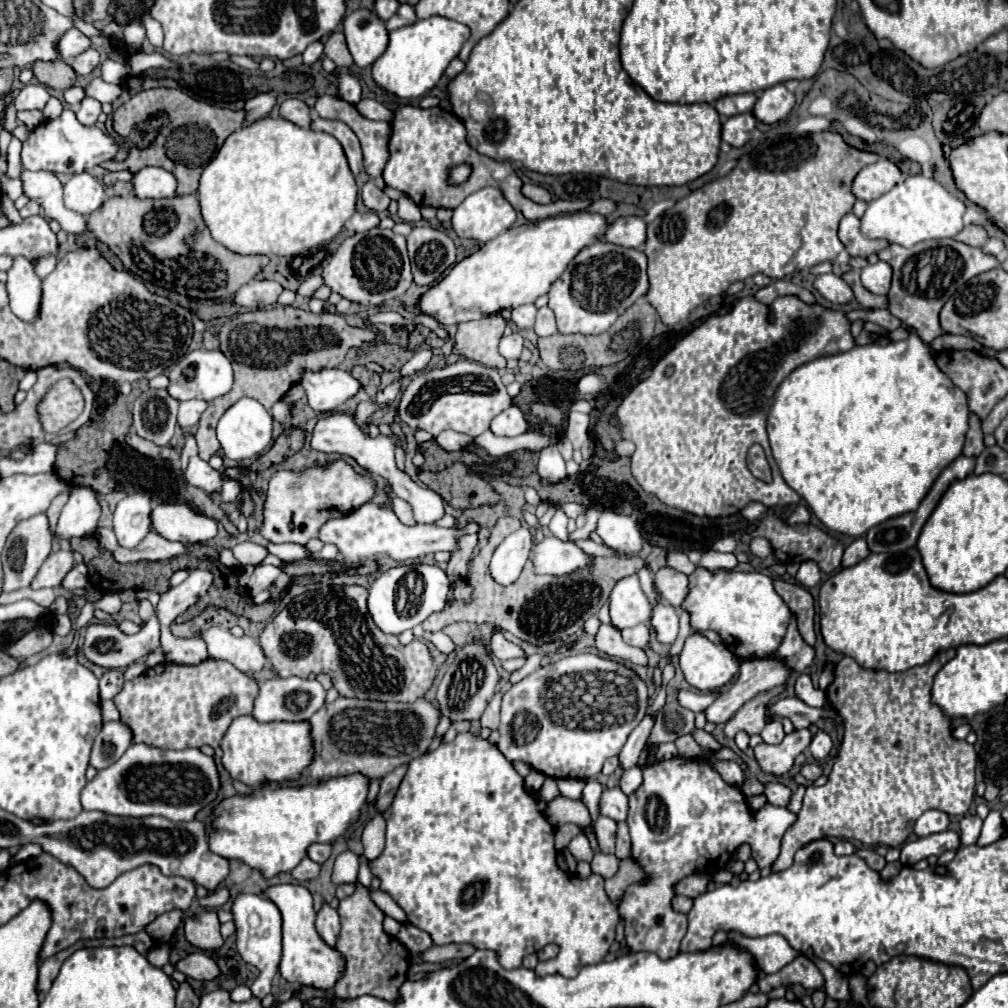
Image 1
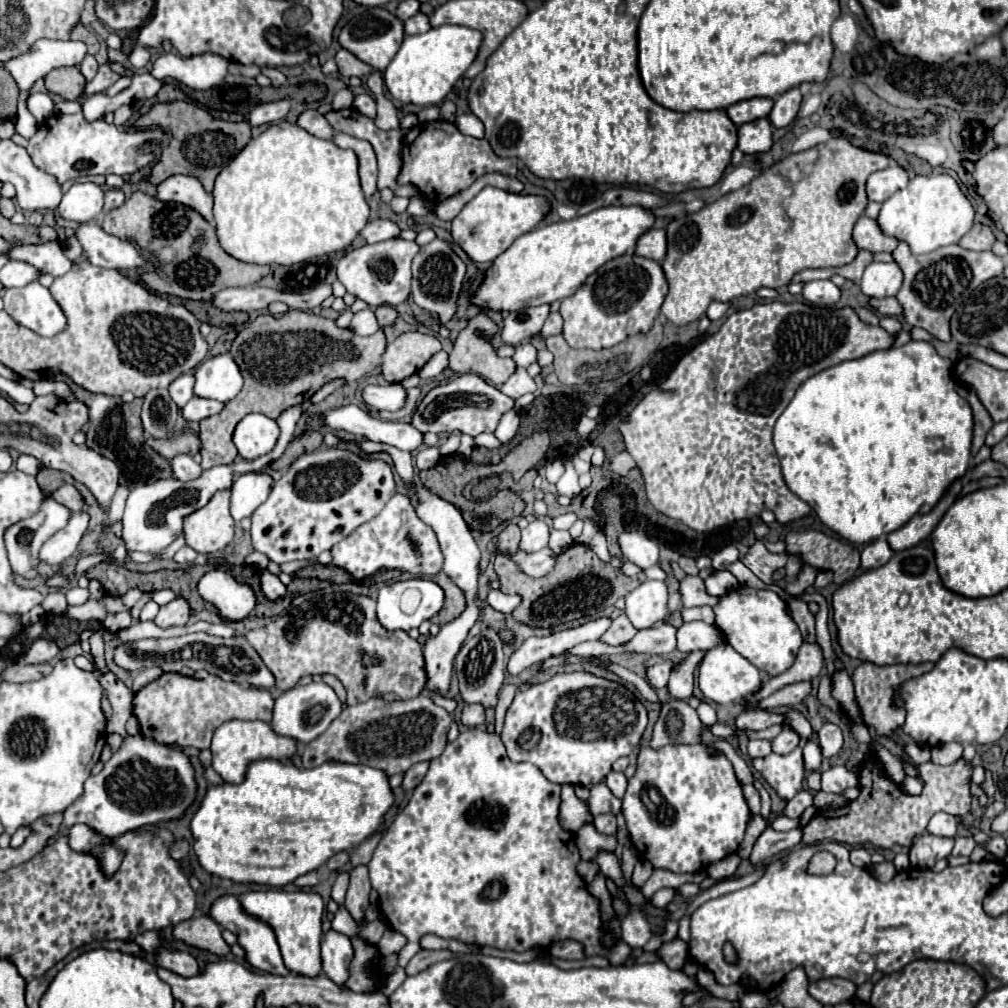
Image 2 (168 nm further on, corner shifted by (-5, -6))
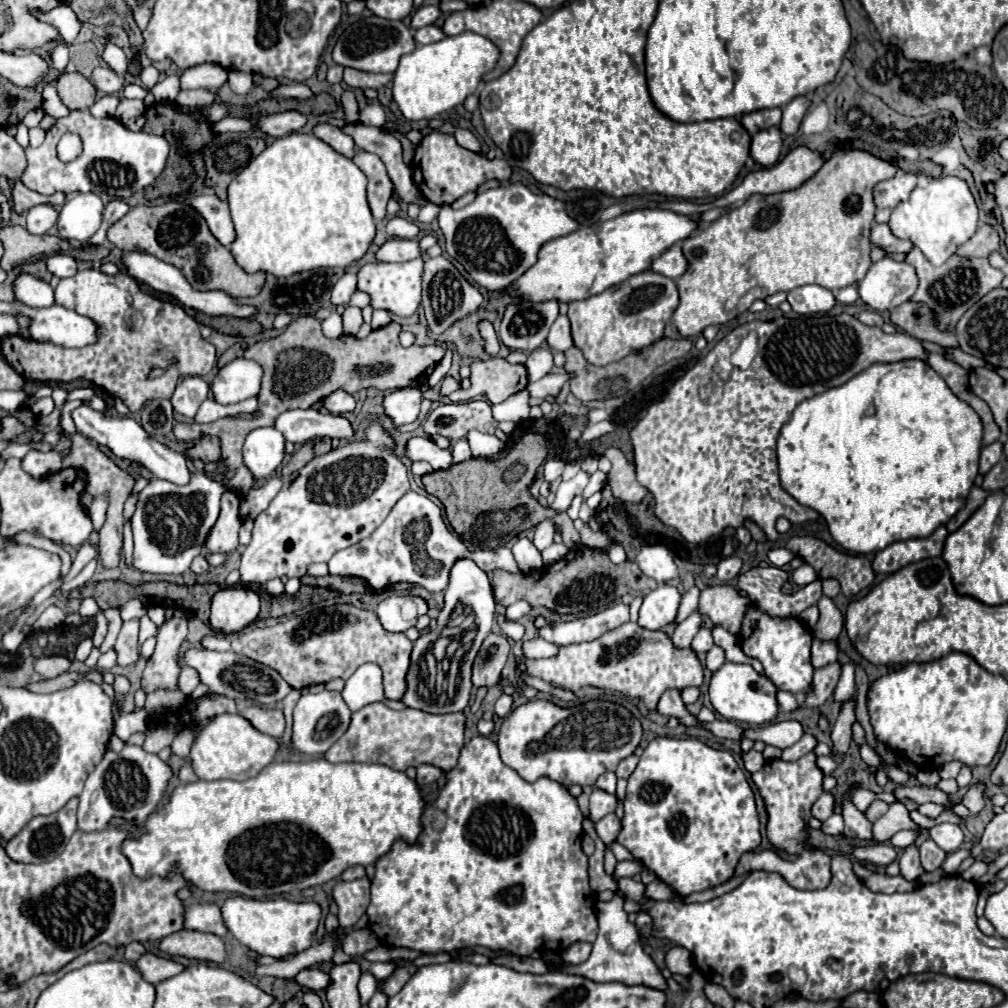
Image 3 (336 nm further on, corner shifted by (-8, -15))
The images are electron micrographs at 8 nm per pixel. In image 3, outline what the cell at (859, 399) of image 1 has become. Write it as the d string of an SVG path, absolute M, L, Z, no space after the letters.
M908 359L908 361L896 361L896 363L874 363L868 367L868 371L858 373L850 381L846 381L840 387L832 387L824 393L818 393L806 401L802 401L790 421L782 427L778 435L778 467L780 467L780 481L782 487L800 503L806 505L814 511L818 511L830 529L832 539L844 547L850 553L866 555L866 553L876 553L882 551L886 545L904 541L904 539L914 539L914 537L924 537L930 535L938 525L944 525L950 517L954 517L966 501L966 495L974 483L974 477L978 475L978 455L980 455L980 443L982 441L982 423L976 411L960 401L946 381L922 359Z

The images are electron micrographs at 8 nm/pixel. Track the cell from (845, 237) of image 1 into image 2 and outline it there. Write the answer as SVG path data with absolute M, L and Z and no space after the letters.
M861 216L857 220L853 228L853 240L859 246L859 250L869 250L869 252L893 252L899 244L897 238L883 234L879 224L867 216Z

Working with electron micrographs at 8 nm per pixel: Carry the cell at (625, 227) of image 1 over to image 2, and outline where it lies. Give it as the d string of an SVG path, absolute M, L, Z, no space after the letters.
M653 228L647 234L643 234L639 238L639 242L637 242L635 254L661 262L665 258L665 254L667 254L667 236L665 236L665 230Z

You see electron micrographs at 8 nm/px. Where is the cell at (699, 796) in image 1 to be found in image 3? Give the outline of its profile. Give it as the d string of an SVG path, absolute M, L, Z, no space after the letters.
M656 737L644 749L636 771L628 779L618 843L622 843L634 859L642 861L644 867L654 871L656 877L668 883L676 893L690 895L726 883L742 853L754 851L760 845L758 811L744 771L728 751L712 749L698 739Z

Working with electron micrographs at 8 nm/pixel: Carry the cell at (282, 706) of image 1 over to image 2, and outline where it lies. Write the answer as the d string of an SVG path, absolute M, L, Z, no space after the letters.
M309 682L305 686L295 686L283 692L283 696L275 700L271 726L277 734L289 736L299 744L307 744L317 736L321 736L329 728L329 724L341 714L341 710L343 710L343 704L331 686L327 686L325 682Z

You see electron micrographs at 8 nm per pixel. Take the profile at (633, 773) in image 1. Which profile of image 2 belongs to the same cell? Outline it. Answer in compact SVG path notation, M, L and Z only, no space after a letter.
M609 772L607 776L605 776L605 784L609 786L609 790L617 796L617 798L623 798L623 794L625 794L625 788L627 788L627 778L621 774L621 772Z

